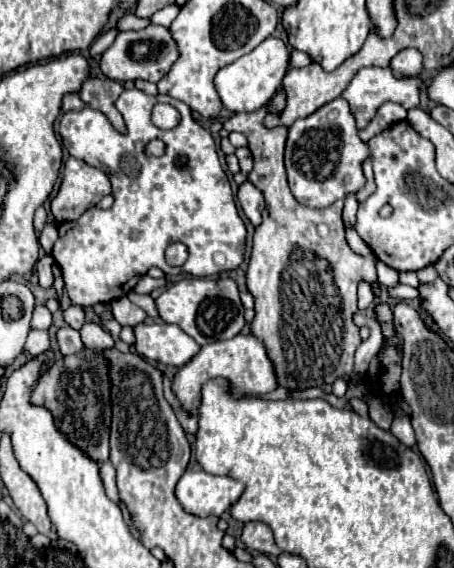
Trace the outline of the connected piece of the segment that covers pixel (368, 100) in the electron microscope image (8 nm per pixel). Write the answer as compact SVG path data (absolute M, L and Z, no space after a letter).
M361 69L353 81L347 85L347 89L341 93L341 97L349 103L351 113L355 117L357 129L365 129L371 119L375 117L377 109L387 103L405 103L405 109L413 109L419 105L419 87L421 87L421 79L419 77L409 77L409 79L395 79L391 69Z

